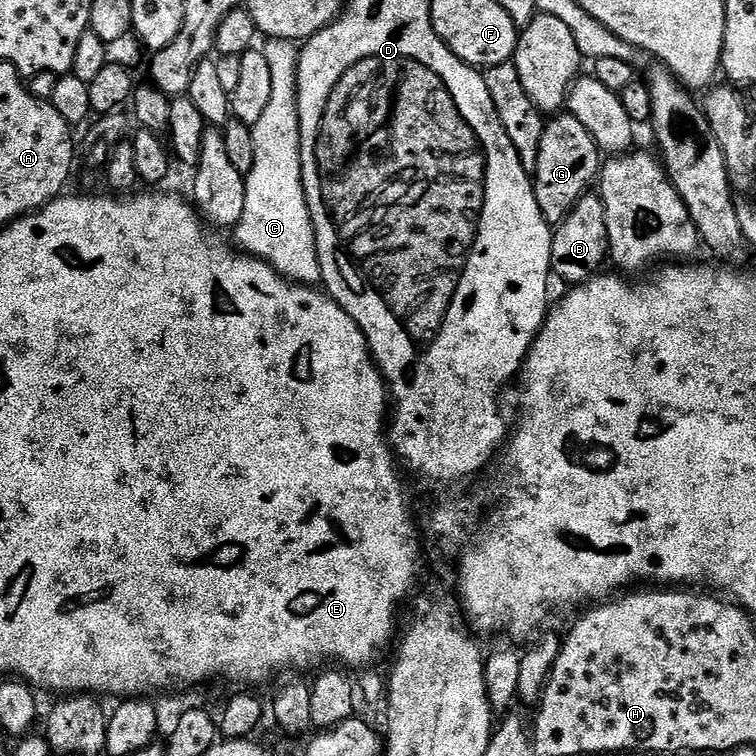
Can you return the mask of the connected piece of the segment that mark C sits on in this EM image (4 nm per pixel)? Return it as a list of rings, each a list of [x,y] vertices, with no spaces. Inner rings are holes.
[[[265,39],[262,44],[262,51],[266,54],[266,62],[270,66],[271,93],[270,102],[266,105],[266,110],[262,113],[262,118],[258,118],[258,122],[251,125],[252,137],[254,138],[254,166],[246,173],[244,185],[246,186],[246,210],[242,210],[242,218],[236,223],[234,229],[234,244],[239,251],[253,256],[259,256],[261,260],[271,264],[275,268],[277,274],[291,280],[293,284],[306,284],[316,286],[321,283],[320,279],[320,259],[318,258],[318,250],[316,249],[316,231],[314,230],[314,222],[310,218],[310,210],[306,202],[306,194],[304,193],[304,183],[302,182],[302,158],[300,157],[300,123],[298,122],[298,62],[300,61],[300,48],[290,40],[274,40]]]

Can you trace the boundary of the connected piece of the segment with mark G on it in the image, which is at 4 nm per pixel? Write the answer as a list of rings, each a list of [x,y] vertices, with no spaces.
[[[556,114],[544,125],[542,140],[538,146],[534,187],[538,206],[549,224],[561,224],[570,210],[597,183],[602,167],[602,153],[594,142],[590,130],[567,114]]]

